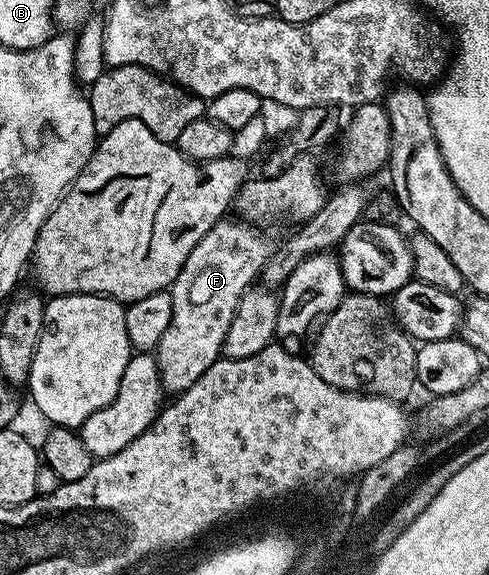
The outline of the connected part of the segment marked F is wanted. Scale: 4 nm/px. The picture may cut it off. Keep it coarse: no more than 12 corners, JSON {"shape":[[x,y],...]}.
{"shape":[[216,222],[173,281],[155,351],[166,395],[222,357],[235,308],[273,255]]}

